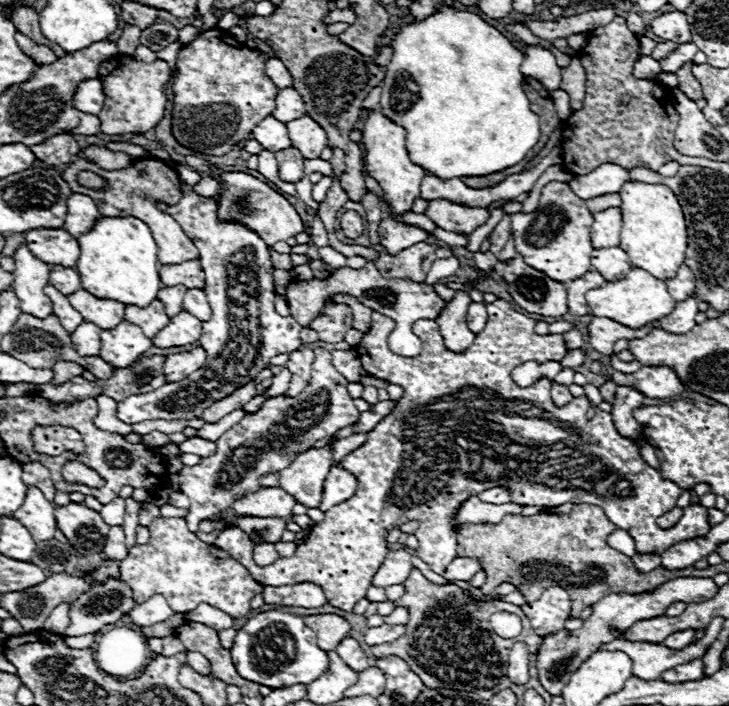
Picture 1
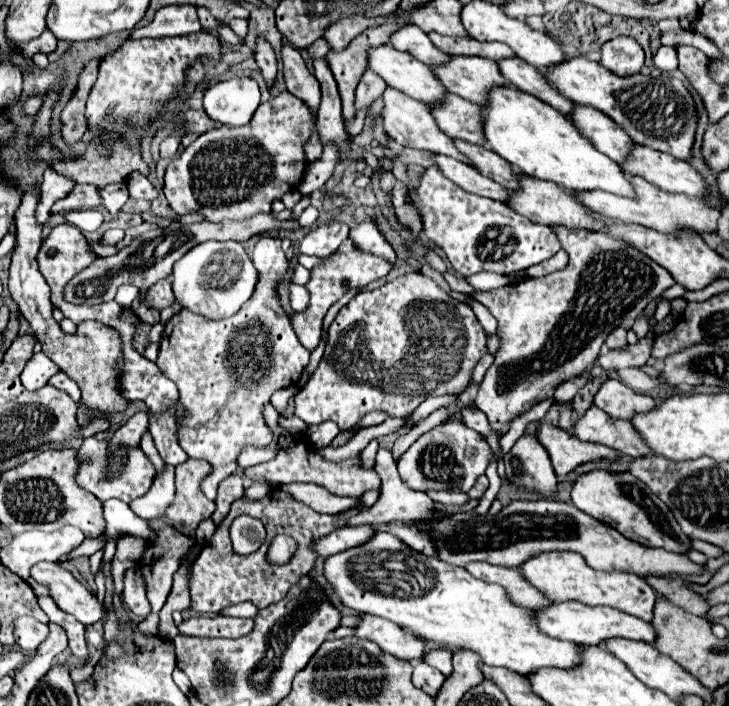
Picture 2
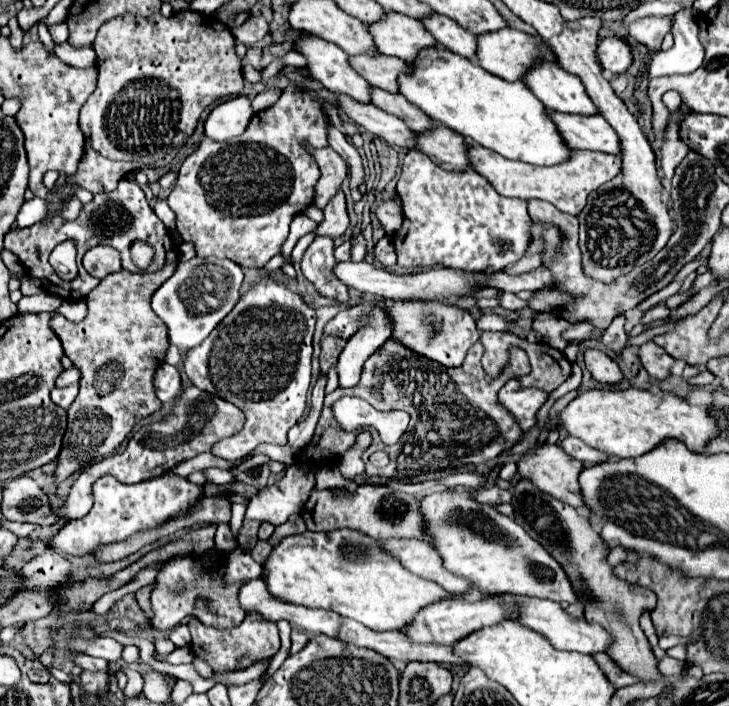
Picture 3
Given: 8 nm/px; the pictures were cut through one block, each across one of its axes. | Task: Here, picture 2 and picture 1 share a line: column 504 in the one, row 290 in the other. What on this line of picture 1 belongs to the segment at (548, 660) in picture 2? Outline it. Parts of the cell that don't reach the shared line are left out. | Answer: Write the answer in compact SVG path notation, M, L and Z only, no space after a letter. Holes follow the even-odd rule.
M632 268L628 272L628 276L622 280L606 282L604 286L600 286L596 290L588 290L586 302L594 316L604 316L604 318L616 320L632 330L642 328L648 322L656 322L656 320L668 316L668 312L672 312L672 308L676 304L668 292L666 282L658 280L656 276L652 276L650 272L646 272L642 268Z

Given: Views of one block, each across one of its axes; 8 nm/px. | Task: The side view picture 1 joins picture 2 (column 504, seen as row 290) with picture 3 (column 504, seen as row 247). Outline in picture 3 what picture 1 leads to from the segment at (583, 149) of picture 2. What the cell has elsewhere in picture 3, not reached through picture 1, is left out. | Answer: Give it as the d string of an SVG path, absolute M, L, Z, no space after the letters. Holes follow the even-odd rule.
M422 48L408 72L398 76L398 92L430 116L430 120L462 134L468 142L502 154L504 158L554 166L570 156L570 148L552 126L546 106L528 92L524 82L506 82L480 68L472 58L458 56L448 48Z

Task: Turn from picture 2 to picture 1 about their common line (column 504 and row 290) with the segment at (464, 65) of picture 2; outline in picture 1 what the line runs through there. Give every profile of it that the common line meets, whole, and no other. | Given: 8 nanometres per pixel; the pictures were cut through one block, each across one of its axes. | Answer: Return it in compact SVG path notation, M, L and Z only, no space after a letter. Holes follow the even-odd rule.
M84 288L68 296L68 300L84 316L86 322L92 322L102 330L112 330L116 324L120 324L120 320L124 320L124 304L116 300L100 300Z

